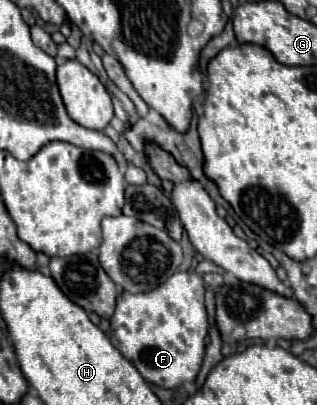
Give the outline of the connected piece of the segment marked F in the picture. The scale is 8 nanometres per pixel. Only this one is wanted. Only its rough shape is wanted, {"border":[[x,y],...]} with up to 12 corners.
{"border":[[177,271],[121,293],[111,343],[145,381],[193,383],[205,283]]}

